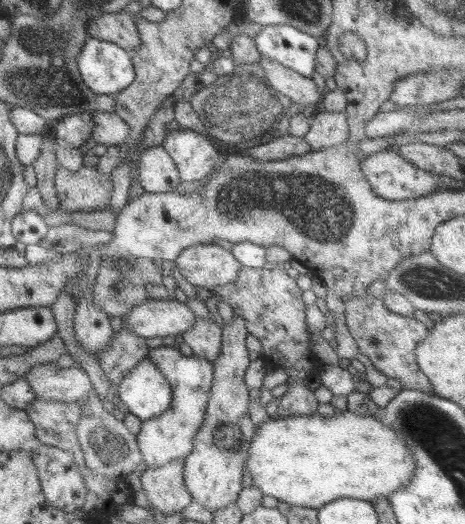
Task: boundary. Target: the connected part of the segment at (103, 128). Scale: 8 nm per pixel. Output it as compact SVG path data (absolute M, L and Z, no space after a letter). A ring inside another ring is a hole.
M96 110L91 112L94 120L92 137L106 146L117 146L129 136L130 128L115 112Z

